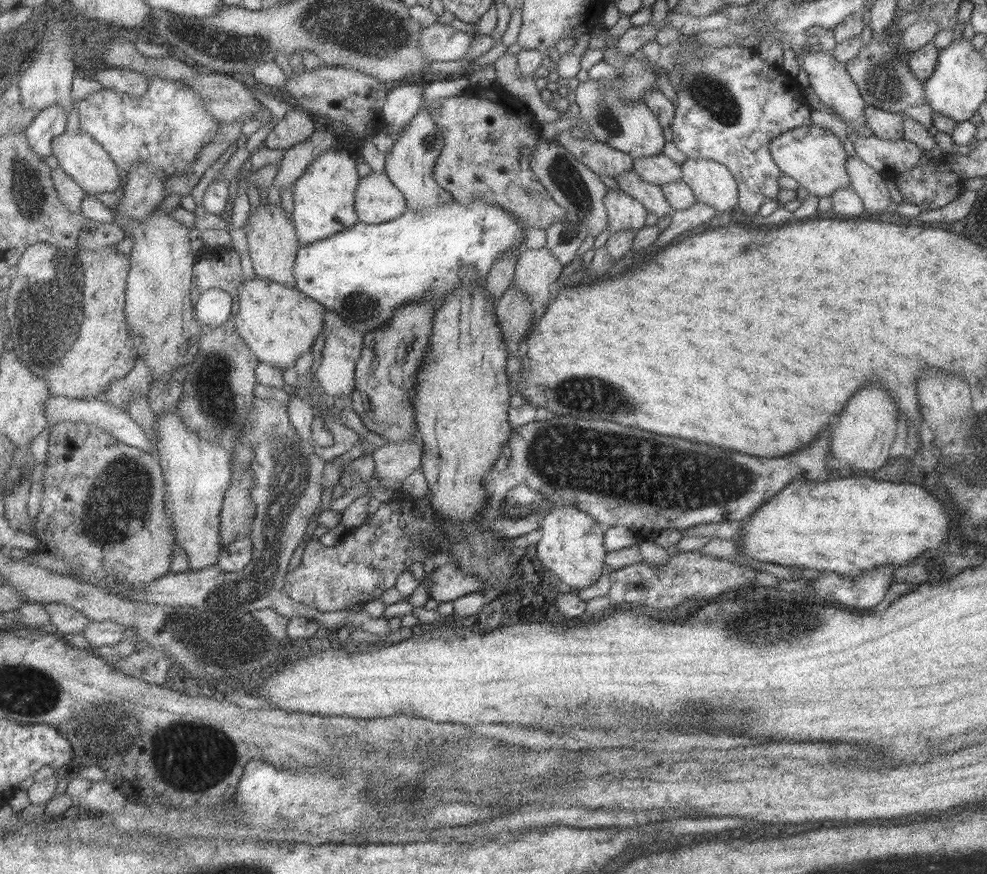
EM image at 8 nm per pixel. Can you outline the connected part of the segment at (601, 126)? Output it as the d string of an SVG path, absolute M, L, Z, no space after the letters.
M588 78L579 82L574 91L575 104L579 109L578 118L583 119L593 140L628 154L632 159L661 153L665 142L661 133L662 126L648 106L644 102L634 103L622 99L615 96L613 90L605 89L601 81Z

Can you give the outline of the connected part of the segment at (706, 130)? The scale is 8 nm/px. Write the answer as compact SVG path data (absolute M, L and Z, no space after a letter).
M735 44L719 48L699 47L696 55L687 59L679 72L681 78L670 124L672 143L686 157L713 159L728 168L736 182L738 206L745 215L756 217L763 201L776 198L777 178L782 174L771 158L769 142L792 128L811 123L811 108L805 99L804 88L779 66L765 63L755 49Z

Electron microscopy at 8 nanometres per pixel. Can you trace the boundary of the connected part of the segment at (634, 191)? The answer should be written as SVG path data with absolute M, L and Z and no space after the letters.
M633 168L615 175L614 180L618 188L638 200L645 207L646 212L655 214L657 218L661 218L669 211L674 211L665 200L660 186L644 181L636 172L633 172Z

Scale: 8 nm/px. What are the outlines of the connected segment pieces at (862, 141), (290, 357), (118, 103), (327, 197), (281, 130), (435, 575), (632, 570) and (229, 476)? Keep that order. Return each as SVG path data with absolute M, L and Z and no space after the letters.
M857 135L852 143L854 154L887 178L911 170L923 154L922 149L905 138L892 141Z
M254 276L242 282L238 297L240 305L233 320L239 334L261 361L277 368L295 367L297 359L311 349L315 338L324 330L328 309L297 288Z
M146 72L138 73L147 75L151 82L145 96L129 96L102 88L79 103L79 128L91 133L110 152L118 168L125 172L129 172L135 163L147 163L158 171L165 171L170 178L174 174L187 172L202 148L218 135L222 123L208 113L201 97L194 90L190 90L184 81L167 80Z
M329 149L308 166L292 188L295 201L293 217L301 244L316 243L360 223L356 194L362 177L355 156L347 150Z
M297 106L276 123L265 139L264 146L271 150L286 150L298 142L306 141L315 131L316 116Z
M454 559L439 560L428 578L428 599L437 603L451 602L467 593L481 592L484 583L476 576L461 575Z
M681 551L673 553L661 566L655 570L653 564L643 560L618 570L609 572L610 589L607 598L611 604L637 604L647 606L651 610L669 610L687 597L714 597L721 592L727 592L739 586L749 585L757 575L757 570L749 566L730 562L727 559L705 555L701 551Z
M165 411L156 424L157 450L167 479L167 512L174 516L177 544L188 556L189 570L205 570L217 565L222 551L222 511L232 485L234 462L223 444L203 440L186 425L179 412Z

